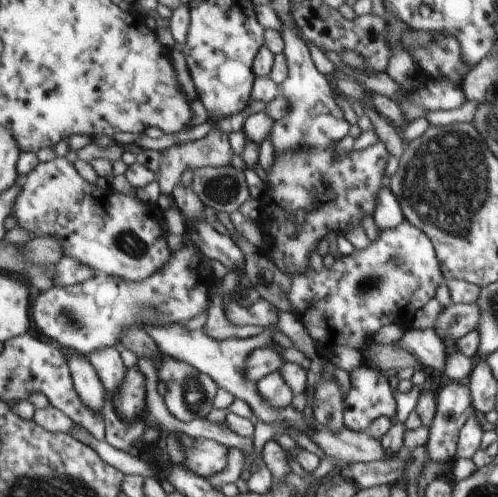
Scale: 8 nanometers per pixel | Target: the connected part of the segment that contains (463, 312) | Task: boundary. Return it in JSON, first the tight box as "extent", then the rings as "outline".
{"extent":[433,303,482,341],"outline":[[[452,303],[439,312],[433,329],[442,340],[457,341],[478,328],[480,316],[482,314],[480,314],[478,304]]]}

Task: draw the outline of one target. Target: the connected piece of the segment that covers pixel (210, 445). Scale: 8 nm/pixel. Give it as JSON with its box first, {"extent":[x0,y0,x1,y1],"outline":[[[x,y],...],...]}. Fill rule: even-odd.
{"extent":[184,438,230,479],"outline":[[[205,438],[195,439],[194,448],[184,447],[184,454],[188,468],[207,479],[226,470],[230,462],[229,446]]]}

